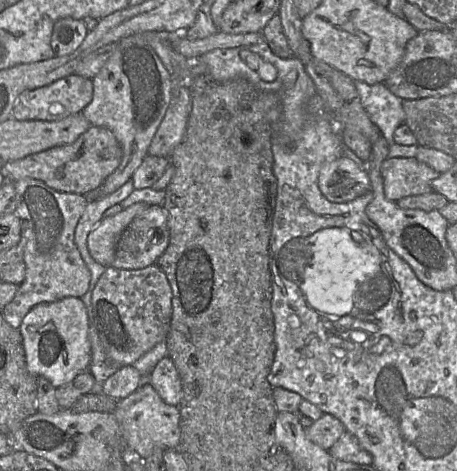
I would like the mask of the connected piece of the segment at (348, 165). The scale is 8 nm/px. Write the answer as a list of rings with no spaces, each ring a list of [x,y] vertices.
[[[345,156],[321,167],[318,186],[321,193],[334,203],[350,202],[371,191],[368,172]]]

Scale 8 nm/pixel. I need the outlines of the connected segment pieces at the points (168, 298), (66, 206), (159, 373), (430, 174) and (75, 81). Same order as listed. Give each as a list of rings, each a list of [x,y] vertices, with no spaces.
[[[158,265],[141,269],[107,266],[93,289],[91,303],[100,341],[113,364],[133,365],[154,346],[165,342],[172,317],[172,290]]]
[[[22,178],[13,184],[16,193],[14,213],[20,218],[21,232],[26,237],[25,278],[18,285],[13,300],[1,312],[8,324],[19,328],[27,313],[40,303],[65,297],[81,298],[88,290],[91,273],[74,241],[75,228],[88,203],[85,196],[56,191],[32,178]]]
[[[169,356],[162,358],[157,363],[149,374],[148,382],[166,404],[180,405],[182,383],[177,368]]]
[[[413,157],[385,159],[381,175],[385,197],[396,203],[407,196],[432,192],[432,181],[439,173]]]
[[[76,74],[68,75],[47,86],[26,90],[16,99],[11,118],[15,120],[56,121],[69,115],[81,113],[93,98],[93,82]]]

